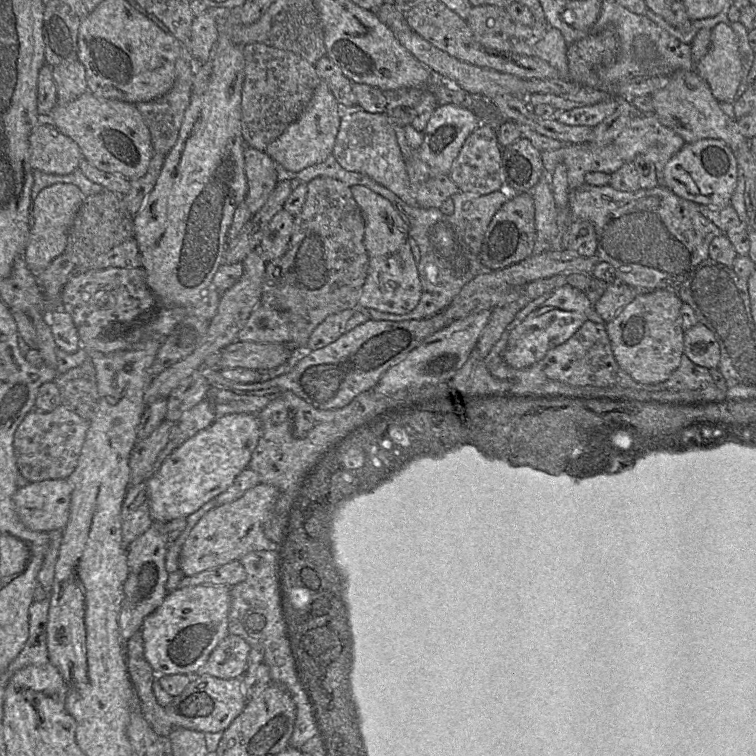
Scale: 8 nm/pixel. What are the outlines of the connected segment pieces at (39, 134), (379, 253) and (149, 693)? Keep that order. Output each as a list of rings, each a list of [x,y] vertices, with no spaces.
[[[39,123],[29,136],[29,163],[33,170],[67,175],[79,168],[82,157],[77,143],[53,124]]]
[[[362,185],[350,188],[364,218],[364,245],[369,258],[358,305],[386,313],[407,314],[417,306],[421,296],[421,283],[409,244],[408,226],[394,206],[381,195]]]
[[[136,632],[125,643],[125,659],[129,679],[133,686],[136,708],[162,736],[168,736],[174,729],[186,728],[203,733],[224,732],[231,722],[242,712],[247,699],[241,678],[221,679],[210,675],[192,677],[186,688],[166,706],[161,706],[153,690],[156,673],[146,660],[141,632]]]

